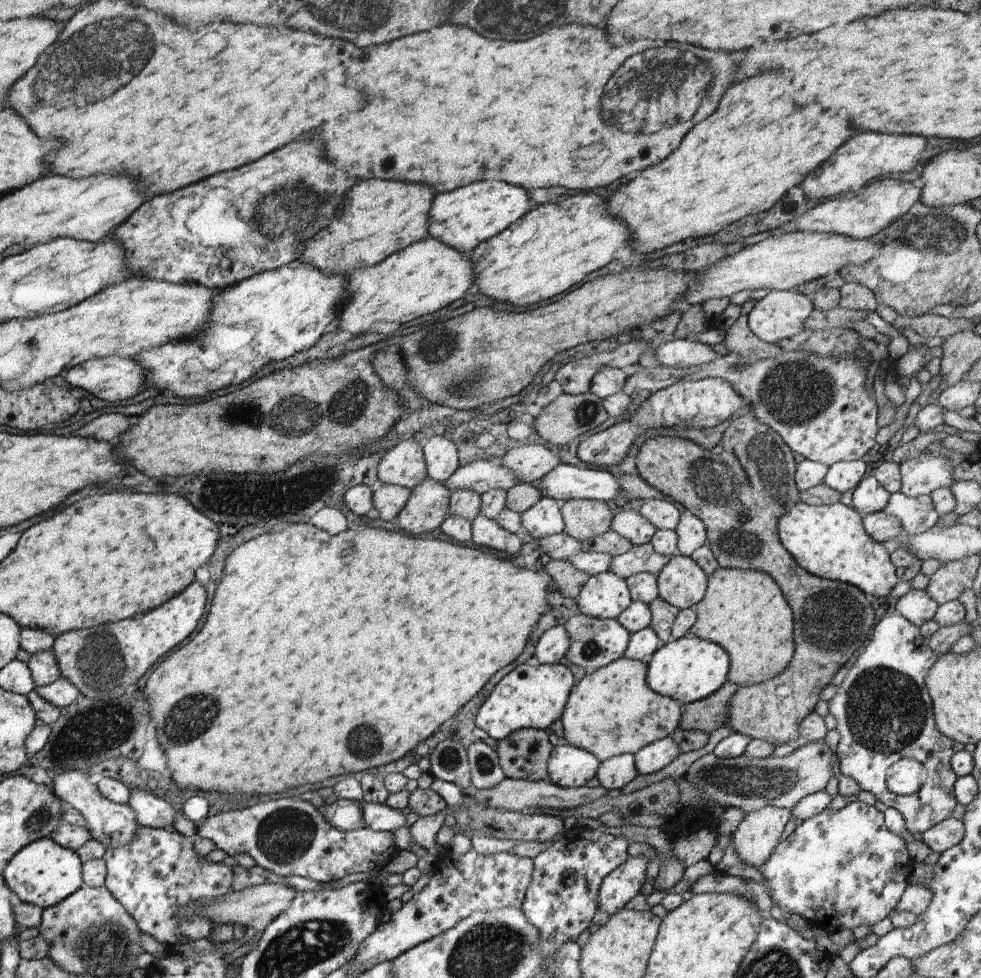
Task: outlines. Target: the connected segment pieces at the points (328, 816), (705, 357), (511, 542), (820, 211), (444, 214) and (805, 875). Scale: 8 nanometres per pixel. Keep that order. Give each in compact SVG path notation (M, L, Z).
M337 799L331 804L324 804L319 812L335 829L348 832L364 828L359 801Z
M673 339L654 352L666 367L696 367L714 361L719 355L708 344L697 340Z
M477 515L470 522L470 533L473 544L501 552L506 557L515 557L521 548L520 540L516 535L503 530L494 520Z
M879 178L858 193L851 195L848 199L826 200L807 210L796 217L796 230L803 232L841 234L849 238L869 239L879 230L888 226L892 221L899 219L913 205L913 202L919 201L921 190L915 188L911 182L901 182L899 180L880 180Z
M473 181L444 193L436 193L428 208L428 236L468 255L477 244L505 230L529 210L528 192L505 182Z
M844 802L839 806L838 810L831 810L826 807L822 812L812 815L809 819L803 820L783 842L779 842L773 852L769 854L769 858L759 866L759 874L763 876L765 886L769 888L769 897L771 897L772 905L779 909L780 913L787 912L787 914L798 914L805 919L810 926L815 929L823 928L825 926L835 926L835 928L852 929L857 926L871 926L880 920L889 916L899 902L901 895L904 892L905 886L908 883L908 878L914 868L914 862L907 854L905 843L899 836L891 834L885 827L883 814L877 812L874 806L867 806L863 802Z

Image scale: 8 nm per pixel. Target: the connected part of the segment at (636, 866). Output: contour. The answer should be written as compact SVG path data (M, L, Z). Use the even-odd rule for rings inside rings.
M627 856L624 864L609 872L599 887L597 909L613 915L638 894L645 879L647 856Z

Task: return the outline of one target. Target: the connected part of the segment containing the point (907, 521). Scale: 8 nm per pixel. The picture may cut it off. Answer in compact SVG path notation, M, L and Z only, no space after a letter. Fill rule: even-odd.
M900 491L890 494L883 512L897 518L902 531L909 535L925 532L939 517L929 495L909 497Z

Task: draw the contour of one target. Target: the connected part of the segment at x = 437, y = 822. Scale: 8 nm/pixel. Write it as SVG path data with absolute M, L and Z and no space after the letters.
M447 807L437 815L421 817L408 828L412 842L427 851L428 859L434 859L443 850L435 843L435 834L442 826L445 814L452 815L450 808Z

